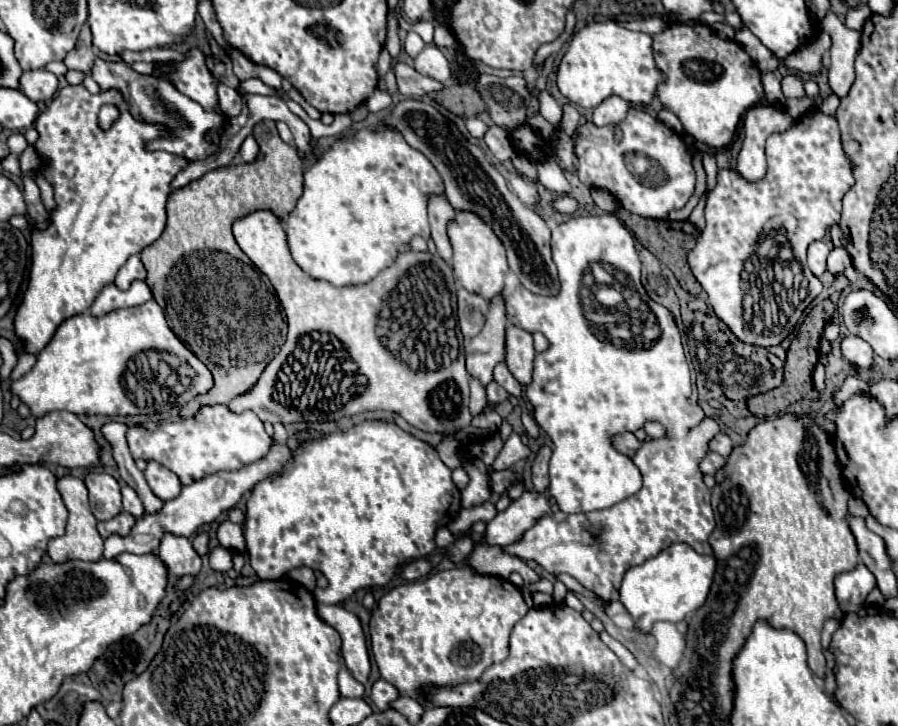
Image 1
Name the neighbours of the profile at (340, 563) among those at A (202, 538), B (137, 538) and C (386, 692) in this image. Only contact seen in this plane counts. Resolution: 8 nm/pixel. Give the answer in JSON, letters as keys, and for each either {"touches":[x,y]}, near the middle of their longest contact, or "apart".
{"A":"apart","B":{"touches":[274,473]},"C":"apart"}

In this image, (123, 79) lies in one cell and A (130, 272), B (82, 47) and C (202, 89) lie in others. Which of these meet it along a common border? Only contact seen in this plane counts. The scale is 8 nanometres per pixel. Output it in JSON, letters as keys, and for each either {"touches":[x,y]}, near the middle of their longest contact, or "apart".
{"A":"apart","B":{"touches":[92,65]},"C":{"touches":[188,96]}}

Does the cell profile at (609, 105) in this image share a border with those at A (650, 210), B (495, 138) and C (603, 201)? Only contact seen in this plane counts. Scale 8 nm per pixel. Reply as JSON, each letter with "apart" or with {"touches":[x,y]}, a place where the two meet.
{"A":{"touches":[610,123]},"B":"apart","C":"apart"}

